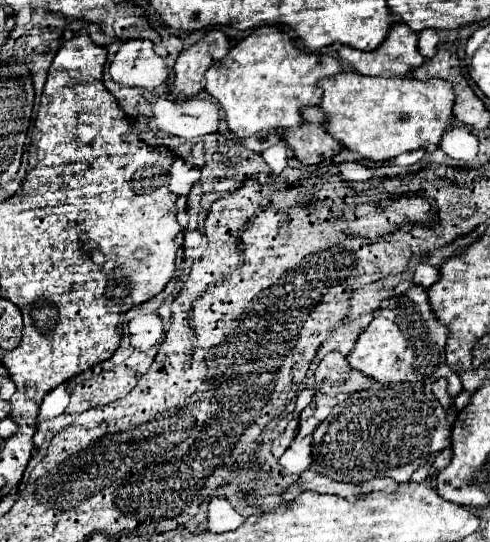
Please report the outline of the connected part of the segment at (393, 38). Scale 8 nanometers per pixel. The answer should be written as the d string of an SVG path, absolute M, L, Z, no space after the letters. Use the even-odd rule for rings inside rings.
M391 24L387 38L377 50L363 52L343 46L339 58L351 64L359 74L367 76L403 76L411 68L423 64L423 56L417 50L417 34L411 32L405 24Z

